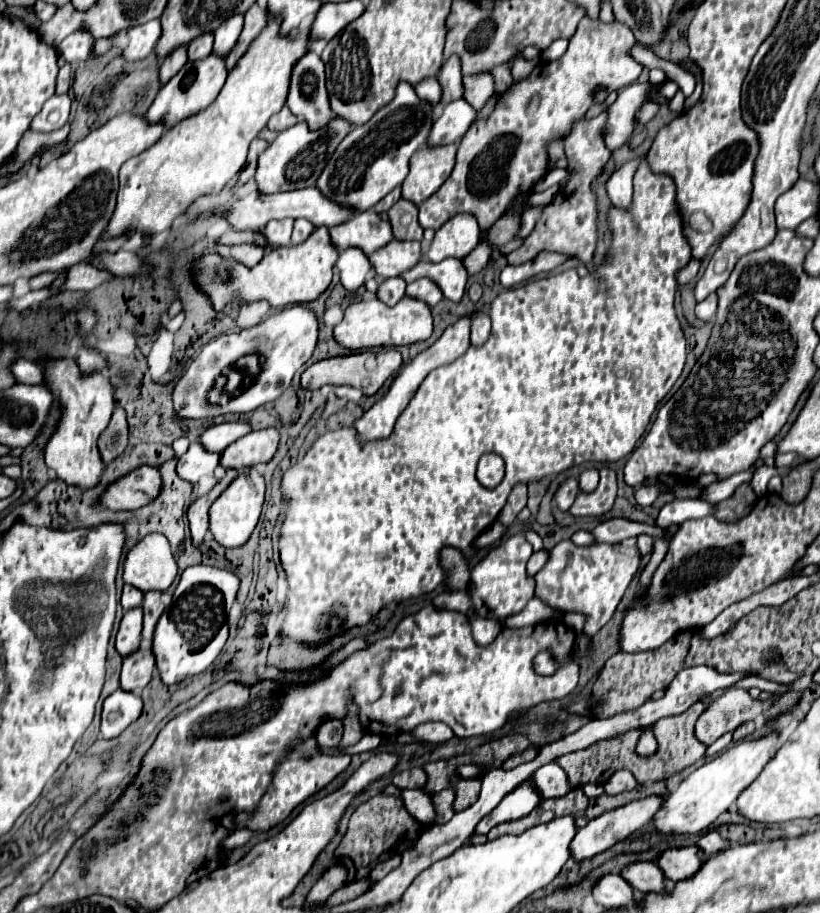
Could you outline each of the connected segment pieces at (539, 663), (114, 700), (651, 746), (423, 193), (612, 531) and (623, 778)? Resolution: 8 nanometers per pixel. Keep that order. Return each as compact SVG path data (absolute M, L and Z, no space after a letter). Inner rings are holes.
M541 653L541 655L537 655L537 659L535 659L535 667L537 667L537 671L543 673L543 675L552 675L557 670L557 663L553 661L553 657L551 657L549 653Z
M117 689L103 701L101 713L101 737L115 739L119 737L139 715L141 715L141 697L123 689Z
M648 727L645 729L645 733L641 735L641 739L639 739L637 743L637 753L641 756L649 756L655 753L657 751L658 743L657 740L655 739L651 728Z
M457 143L451 145L425 145L411 159L411 171L403 181L403 197L413 203L429 199L451 175L455 167Z
M609 519L605 521L605 525L596 527L592 534L596 543L616 544L630 537L637 537L639 533L647 533L653 537L661 537L663 531L655 525L647 525L647 523L637 523L637 521L629 521L629 519Z
M615 771L615 773L607 779L607 783L603 785L603 789L605 789L607 795L619 795L619 793L631 791L631 789L635 789L635 787L637 787L637 781L635 781L635 777L633 777L633 774L629 773L629 771Z

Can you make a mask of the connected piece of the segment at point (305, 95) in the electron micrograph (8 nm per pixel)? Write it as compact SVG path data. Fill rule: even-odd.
M313 49L305 51L305 55L295 63L295 67L291 71L287 107L293 111L293 115L307 121L309 127L321 127L321 123L329 123L329 119L333 117L331 107L329 107L327 89L325 89L325 63Z

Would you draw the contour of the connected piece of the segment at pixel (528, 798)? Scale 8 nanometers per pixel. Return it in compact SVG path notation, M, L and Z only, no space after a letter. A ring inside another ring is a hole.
M531 781L521 783L515 791L511 791L509 795L503 797L503 801L489 813L485 815L477 827L475 833L477 835L487 835L491 827L495 827L495 823L503 823L509 819L519 819L521 815L527 815L527 811L533 811L533 807L541 801L539 793L535 791Z

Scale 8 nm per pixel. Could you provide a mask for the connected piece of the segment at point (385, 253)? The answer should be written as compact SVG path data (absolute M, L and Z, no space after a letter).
M393 239L391 243L375 251L369 261L373 261L377 275L381 275L383 279L397 277L403 271L413 269L421 261L421 243Z

